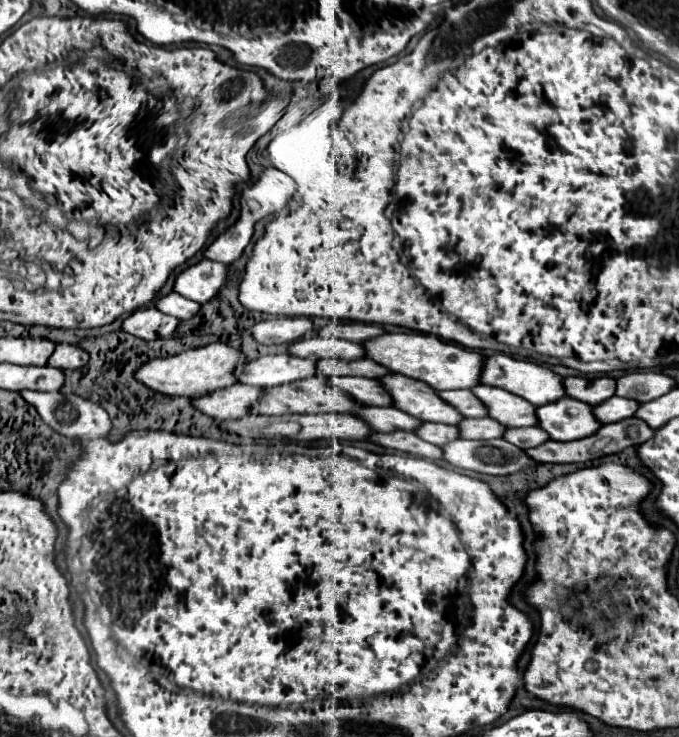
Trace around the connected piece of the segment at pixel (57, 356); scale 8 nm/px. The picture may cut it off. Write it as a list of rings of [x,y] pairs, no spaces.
[[[57,344],[55,352],[49,358],[49,366],[57,366],[61,370],[73,370],[73,368],[83,368],[89,362],[89,354],[73,344]]]

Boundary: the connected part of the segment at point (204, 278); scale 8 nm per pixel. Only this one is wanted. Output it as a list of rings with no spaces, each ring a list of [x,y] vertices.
[[[201,260],[187,270],[183,270],[173,284],[173,290],[193,302],[209,302],[217,290],[225,284],[227,276],[227,266],[219,262],[209,262]]]

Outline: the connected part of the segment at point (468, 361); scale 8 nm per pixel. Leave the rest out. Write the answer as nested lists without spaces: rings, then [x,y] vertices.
[[[381,334],[377,338],[371,338],[369,342],[363,342],[365,348],[365,356],[375,360],[377,364],[385,366],[391,372],[421,380],[425,384],[429,384],[433,390],[437,390],[435,386],[477,386],[477,374],[481,374],[481,354],[461,348],[457,344],[449,344],[439,340],[437,336],[429,336],[429,334]]]

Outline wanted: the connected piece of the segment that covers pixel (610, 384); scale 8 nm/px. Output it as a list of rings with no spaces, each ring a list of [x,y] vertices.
[[[565,378],[563,380],[565,394],[569,398],[587,402],[591,406],[597,406],[597,402],[605,402],[615,394],[615,380],[613,378],[597,378],[597,380],[587,380],[587,378]]]

